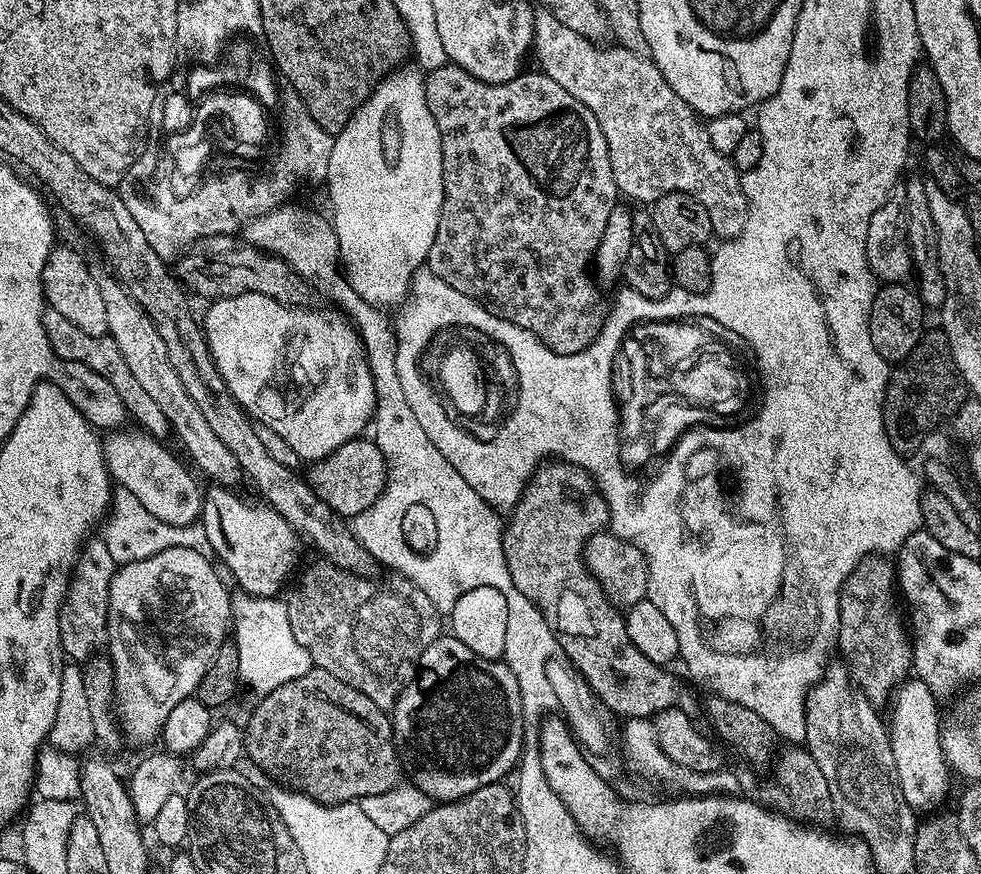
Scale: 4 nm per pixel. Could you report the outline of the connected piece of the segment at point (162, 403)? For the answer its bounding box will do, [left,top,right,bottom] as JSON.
[96,274,242,487]

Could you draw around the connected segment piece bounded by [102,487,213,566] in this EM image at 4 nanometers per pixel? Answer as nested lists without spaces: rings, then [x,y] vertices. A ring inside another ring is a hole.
[[[117,487],[113,491],[112,502],[109,505],[109,512],[105,517],[103,528],[104,545],[110,553],[110,558],[118,566],[142,561],[143,558],[153,557],[154,554],[161,553],[162,550],[174,548],[195,550],[208,559],[213,557],[210,542],[208,542],[208,537],[201,523],[197,522],[180,527],[172,527],[169,523],[162,523],[142,506],[134,494],[125,488]]]

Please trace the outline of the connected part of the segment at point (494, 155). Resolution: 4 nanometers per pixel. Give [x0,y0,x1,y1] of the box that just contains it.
[424,62,618,354]

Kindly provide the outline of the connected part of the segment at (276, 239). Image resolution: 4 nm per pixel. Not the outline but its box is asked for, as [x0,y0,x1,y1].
[248,205,351,307]

